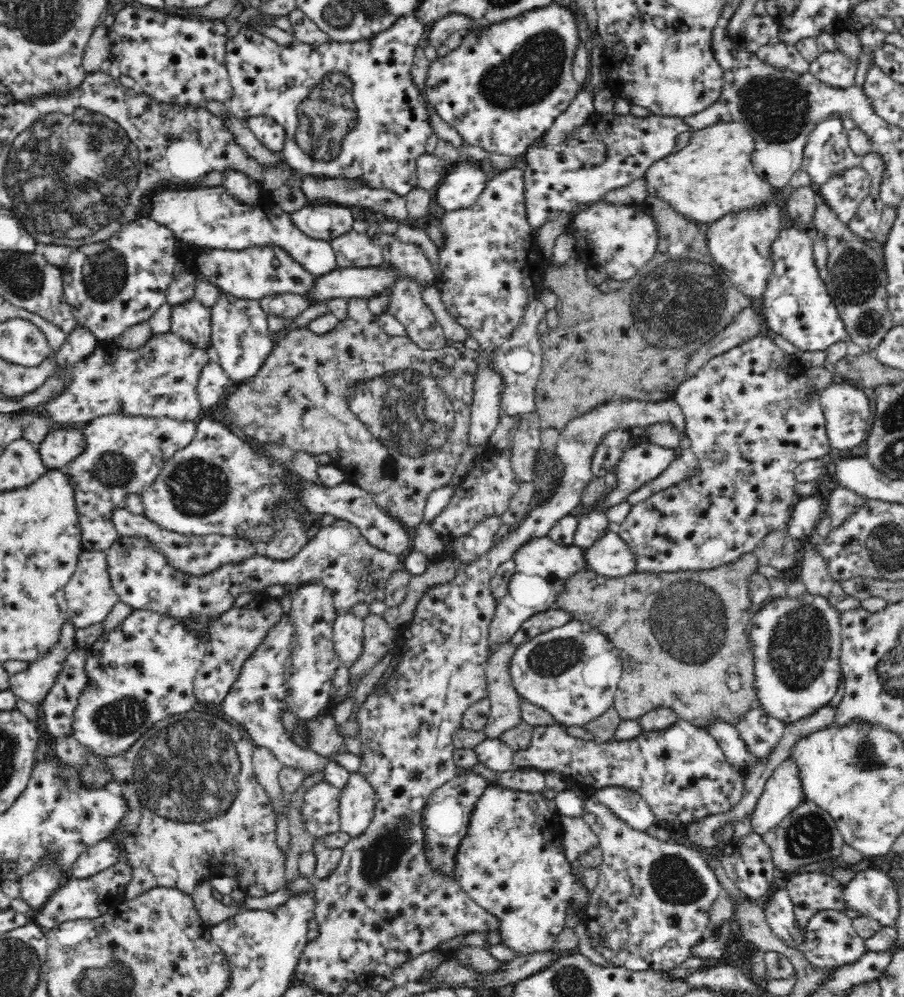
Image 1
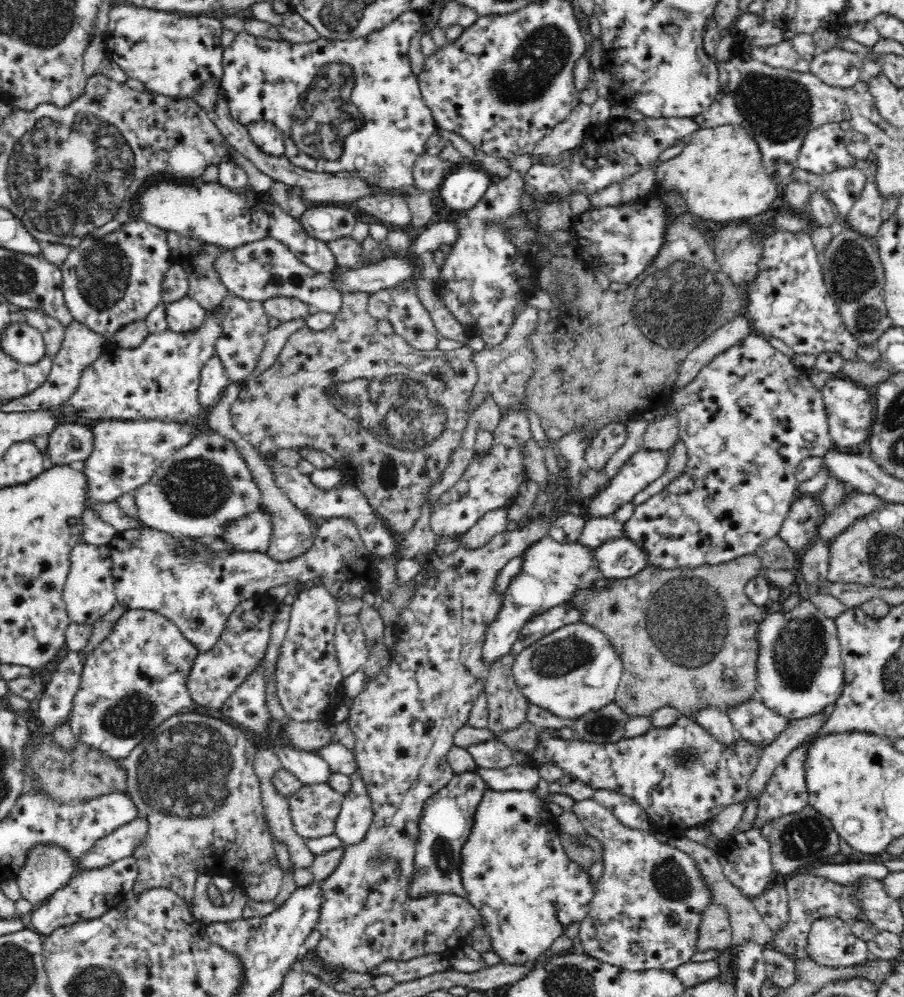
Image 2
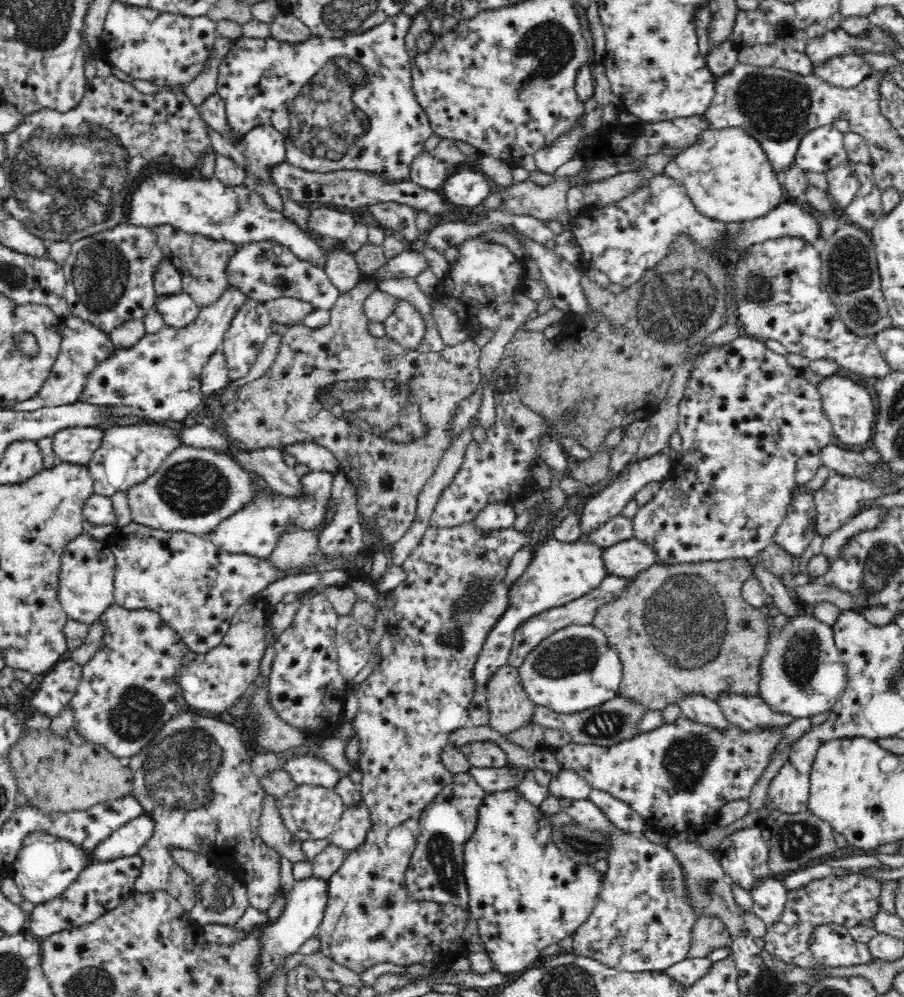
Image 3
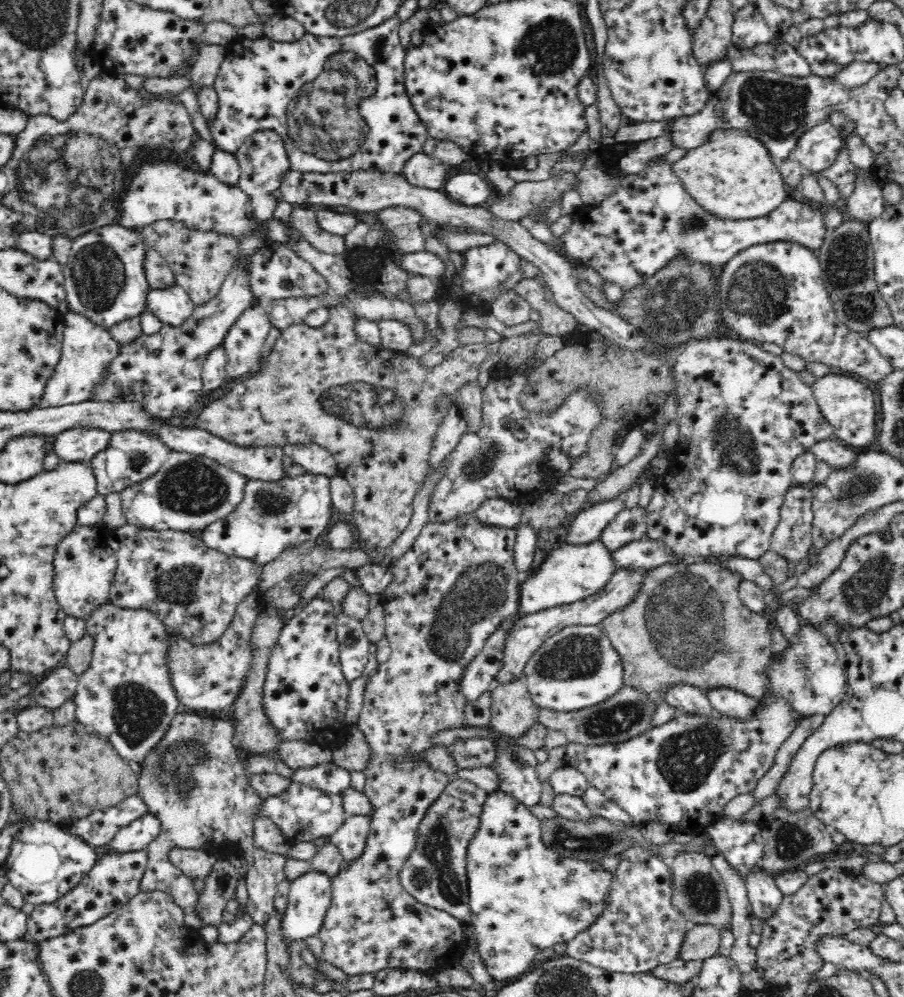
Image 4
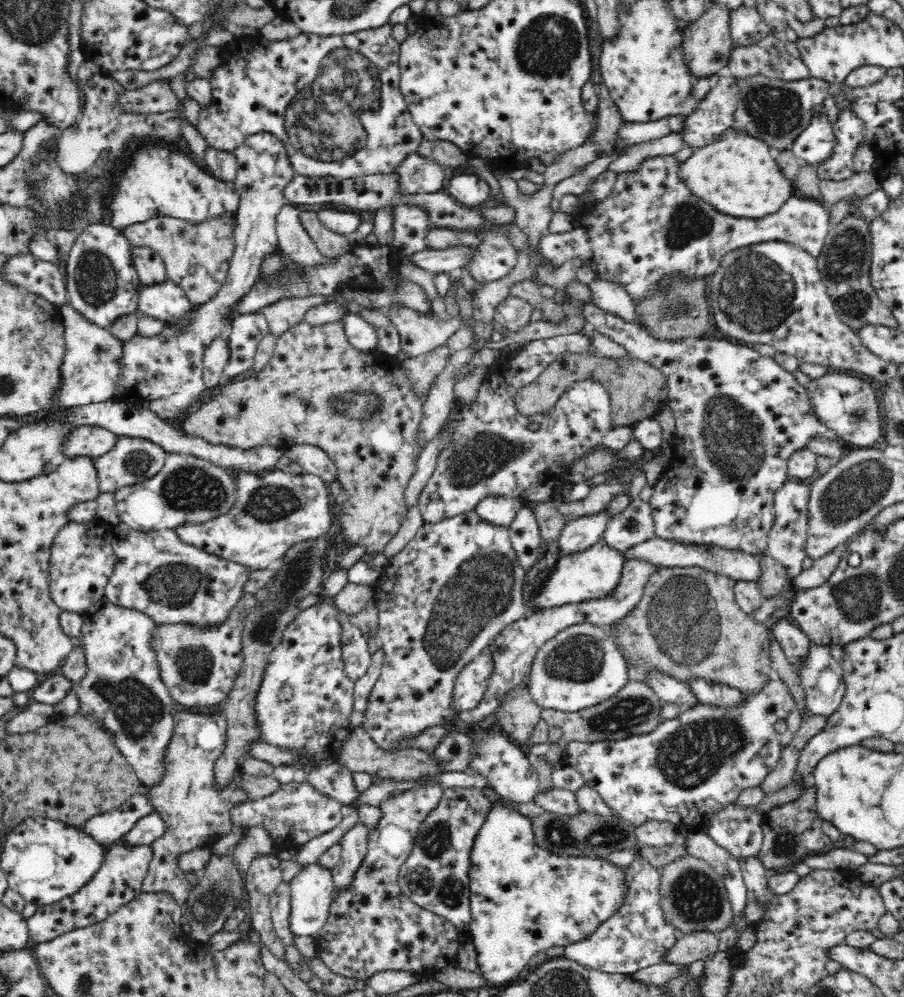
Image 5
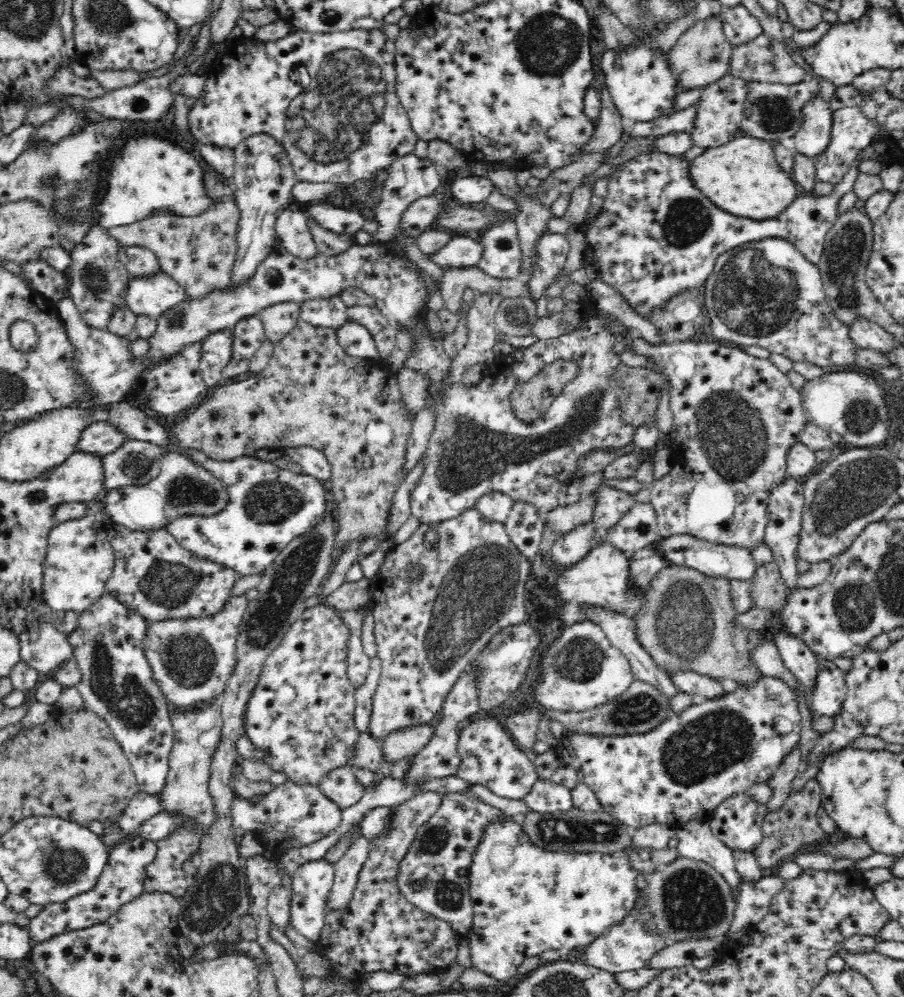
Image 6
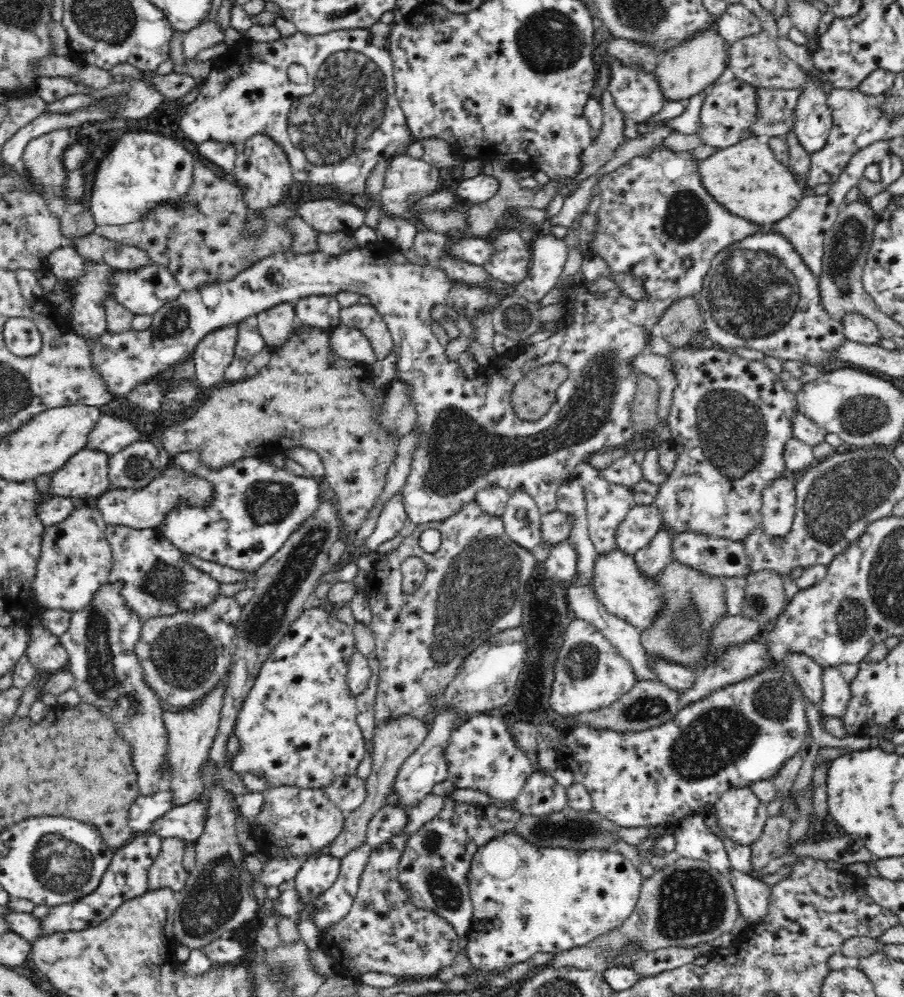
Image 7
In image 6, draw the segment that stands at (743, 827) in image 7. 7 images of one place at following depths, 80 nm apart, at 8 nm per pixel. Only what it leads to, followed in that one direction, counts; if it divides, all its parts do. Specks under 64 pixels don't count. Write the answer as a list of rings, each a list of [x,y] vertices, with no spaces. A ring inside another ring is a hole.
[[[744,792],[724,799],[708,823],[715,837],[731,850],[753,851],[762,840],[762,825],[768,813],[765,804]]]

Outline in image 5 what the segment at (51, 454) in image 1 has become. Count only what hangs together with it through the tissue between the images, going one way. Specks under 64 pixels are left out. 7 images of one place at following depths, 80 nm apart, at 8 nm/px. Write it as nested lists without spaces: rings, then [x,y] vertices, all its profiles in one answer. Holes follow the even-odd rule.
[[[100,426],[76,427],[67,438],[63,448],[65,457],[90,456],[93,460],[110,452],[117,443],[118,435]]]

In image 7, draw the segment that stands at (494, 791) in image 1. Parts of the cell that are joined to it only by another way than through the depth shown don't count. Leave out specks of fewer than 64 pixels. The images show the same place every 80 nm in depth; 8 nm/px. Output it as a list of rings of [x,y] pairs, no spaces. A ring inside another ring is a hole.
[[[515,832],[504,833],[477,848],[467,877],[474,910],[465,949],[470,964],[482,971],[506,970],[538,952],[556,956],[592,943],[628,920],[644,882],[640,869],[618,852],[536,846]]]

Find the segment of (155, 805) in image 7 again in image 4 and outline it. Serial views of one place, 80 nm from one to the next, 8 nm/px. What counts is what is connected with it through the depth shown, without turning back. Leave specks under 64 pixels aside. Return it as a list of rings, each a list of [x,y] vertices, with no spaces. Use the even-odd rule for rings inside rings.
[[[132,794],[118,805],[104,810],[96,809],[83,820],[64,820],[60,825],[66,827],[70,834],[75,834],[88,844],[103,849],[121,828],[147,814],[148,806],[144,799],[138,794]]]

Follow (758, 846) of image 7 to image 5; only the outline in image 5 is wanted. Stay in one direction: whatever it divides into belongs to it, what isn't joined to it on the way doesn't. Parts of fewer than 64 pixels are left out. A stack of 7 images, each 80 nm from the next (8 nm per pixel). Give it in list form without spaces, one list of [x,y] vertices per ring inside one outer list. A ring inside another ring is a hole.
[[[814,782],[803,788],[800,796],[790,802],[774,807],[770,812],[763,815],[763,843],[760,852],[757,852],[757,859],[764,865],[764,868],[780,868],[791,863],[799,863],[802,858],[812,851],[820,852],[832,848],[830,837],[824,831],[824,821],[817,813],[815,806],[816,790]]]

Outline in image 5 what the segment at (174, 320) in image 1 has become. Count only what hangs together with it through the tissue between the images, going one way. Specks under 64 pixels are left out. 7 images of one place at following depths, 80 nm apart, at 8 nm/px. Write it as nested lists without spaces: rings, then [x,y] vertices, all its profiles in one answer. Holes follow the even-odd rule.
[[[170,278],[164,282],[138,286],[136,312],[164,322],[176,320],[176,318],[188,314],[193,308],[184,289]]]

